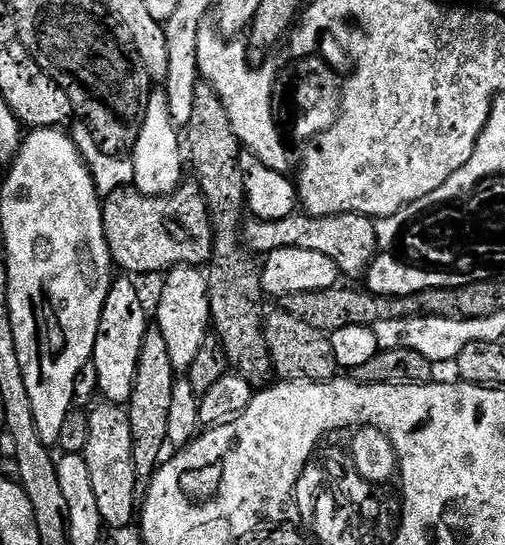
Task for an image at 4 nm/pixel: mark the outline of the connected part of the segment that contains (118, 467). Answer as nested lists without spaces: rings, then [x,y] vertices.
[[[99,402],[90,409],[88,415],[88,444],[81,453],[89,466],[89,482],[93,482],[93,494],[97,497],[97,510],[101,510],[101,518],[108,529],[127,528],[131,519],[137,516],[137,496],[135,500],[135,467],[133,466],[133,430],[131,418],[126,407],[118,404]]]

